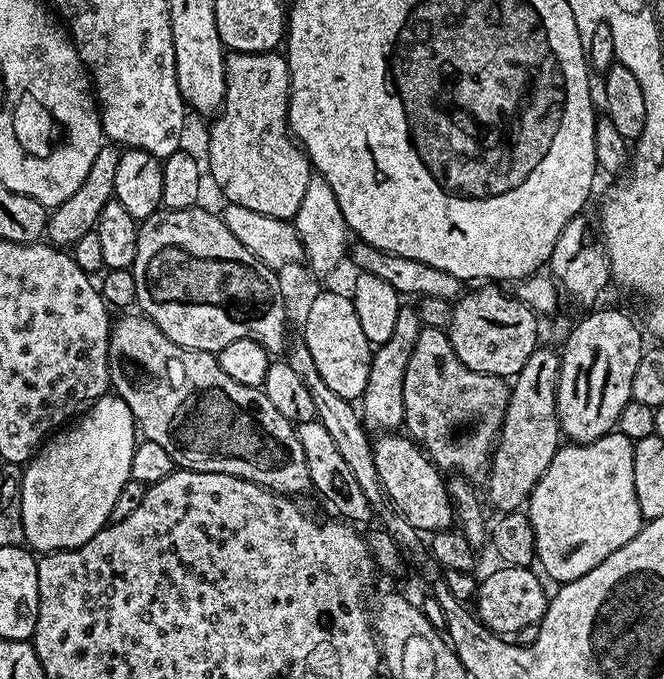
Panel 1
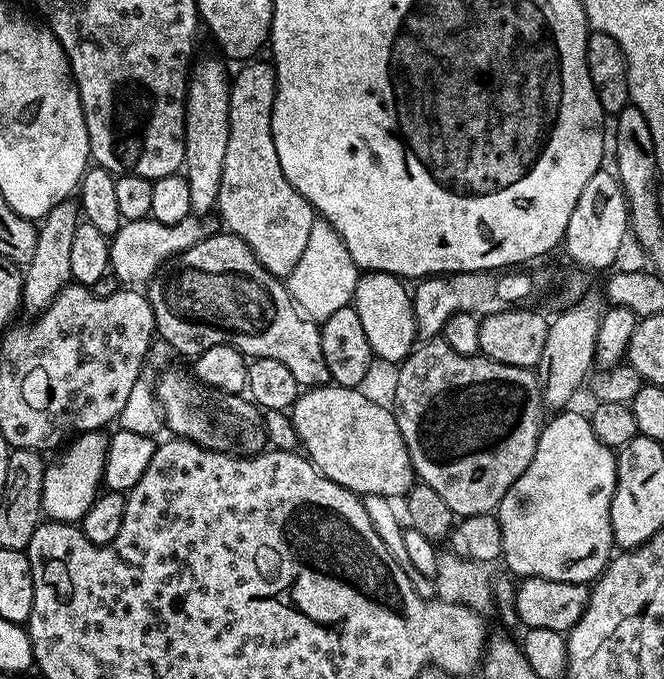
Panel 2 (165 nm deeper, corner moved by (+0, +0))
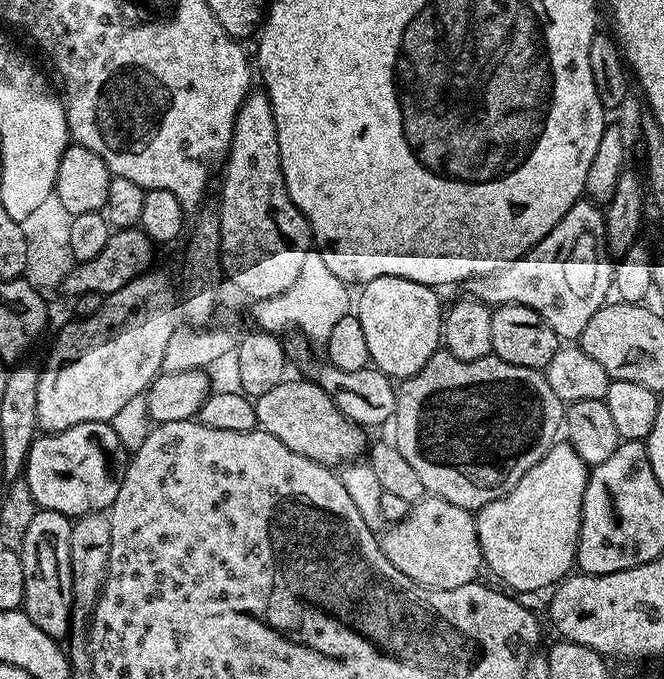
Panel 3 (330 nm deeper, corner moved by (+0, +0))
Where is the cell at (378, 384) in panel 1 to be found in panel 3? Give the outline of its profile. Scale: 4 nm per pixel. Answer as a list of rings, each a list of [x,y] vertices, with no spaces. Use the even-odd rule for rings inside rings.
[[[591,199],[577,200],[532,249],[494,272],[473,276],[466,288],[483,304],[530,306],[564,342],[579,341],[586,322],[604,307],[613,291],[614,260],[604,233],[604,213]]]

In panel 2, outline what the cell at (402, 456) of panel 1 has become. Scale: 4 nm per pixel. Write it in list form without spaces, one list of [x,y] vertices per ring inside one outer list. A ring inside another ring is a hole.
[[[331,383],[325,384],[322,388],[301,391],[290,409],[292,425],[307,459],[311,460],[323,476],[361,498],[365,496],[404,498],[414,483],[412,459],[406,450],[406,438],[402,438],[402,430],[398,430],[395,411],[387,403],[384,404],[371,400],[360,388],[344,388],[341,384]]]

